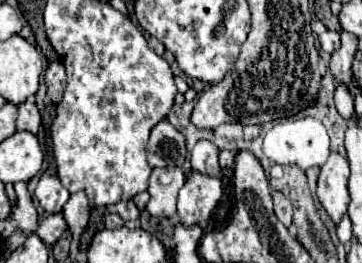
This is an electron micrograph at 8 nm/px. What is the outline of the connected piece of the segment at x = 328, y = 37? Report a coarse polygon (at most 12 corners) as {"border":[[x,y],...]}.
{"border":[[325,30],[319,42],[325,52],[339,48],[339,32]]}

